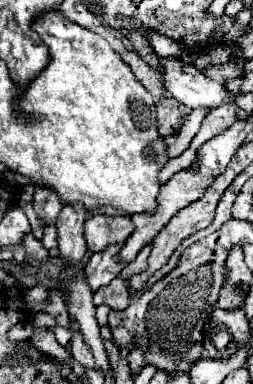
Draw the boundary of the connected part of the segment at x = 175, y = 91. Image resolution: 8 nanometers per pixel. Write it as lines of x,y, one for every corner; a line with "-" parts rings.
161,57
161,83
171,97
185,103
189,109
215,109
223,103
235,101
237,97
227,91
223,83
205,77
195,69
195,65
187,65
175,57

